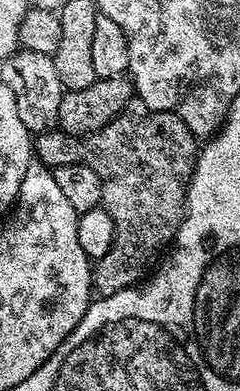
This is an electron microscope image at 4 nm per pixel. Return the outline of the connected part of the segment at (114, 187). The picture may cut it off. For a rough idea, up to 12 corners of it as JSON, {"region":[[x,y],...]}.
{"region":[[140,101],[36,162],[99,173],[113,248],[98,296],[138,286],[176,240],[198,136]]}

